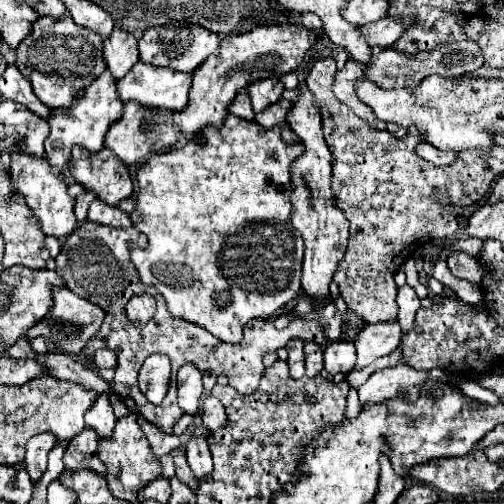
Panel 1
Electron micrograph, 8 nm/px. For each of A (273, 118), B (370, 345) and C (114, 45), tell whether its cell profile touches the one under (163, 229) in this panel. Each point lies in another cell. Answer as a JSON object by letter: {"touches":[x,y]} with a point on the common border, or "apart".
{"A":{"touches":[266,127]},"B":"apart","C":"apart"}

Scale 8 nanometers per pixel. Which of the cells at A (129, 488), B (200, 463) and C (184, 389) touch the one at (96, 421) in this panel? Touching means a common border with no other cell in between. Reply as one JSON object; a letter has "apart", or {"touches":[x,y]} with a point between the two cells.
{"A":{"touches":[113,432]},"B":"apart","C":"apart"}

